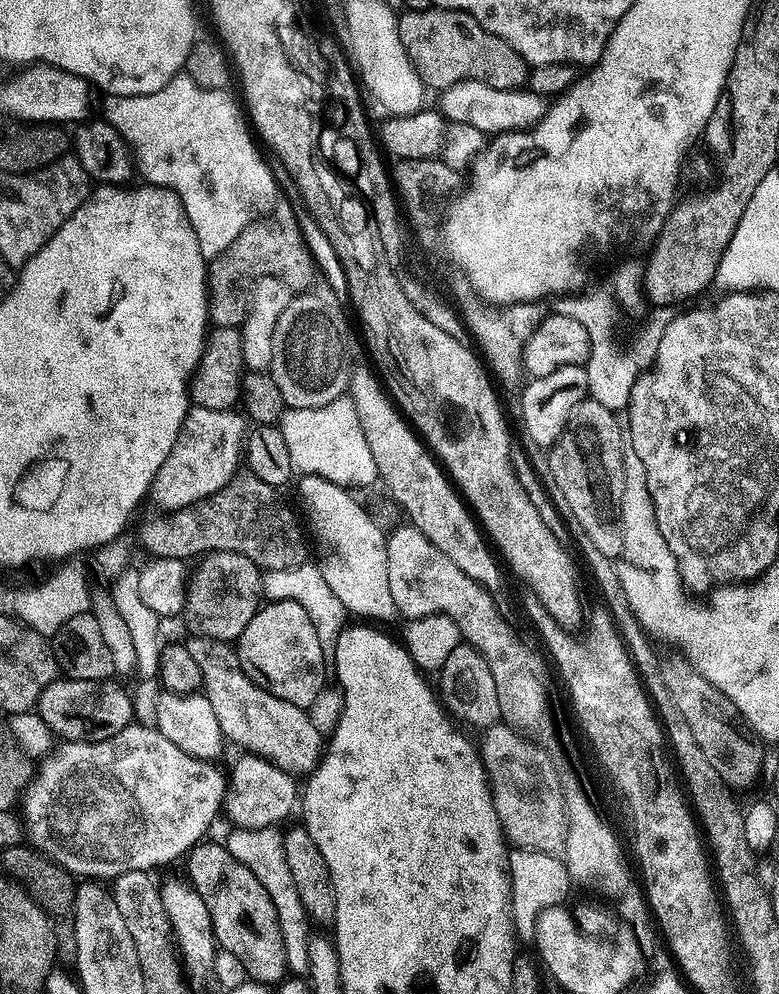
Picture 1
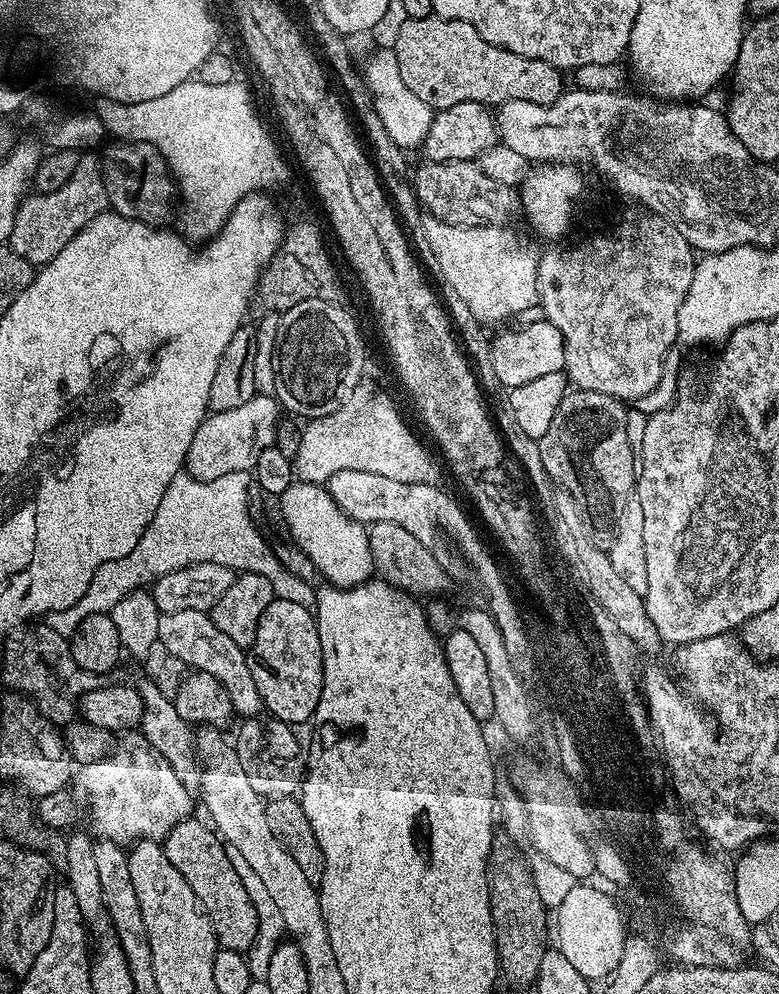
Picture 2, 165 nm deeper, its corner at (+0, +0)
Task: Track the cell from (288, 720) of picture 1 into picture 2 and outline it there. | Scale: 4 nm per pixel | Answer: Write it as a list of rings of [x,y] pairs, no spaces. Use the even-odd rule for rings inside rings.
[[[198,610],[165,612],[158,622],[157,638],[167,655],[178,658],[189,669],[199,670],[218,678],[218,682],[230,698],[232,711],[237,717],[256,718],[261,715],[262,705],[258,686],[254,686],[245,649],[240,648],[238,642],[234,642],[234,638],[222,634],[222,630],[214,626],[209,613]]]

